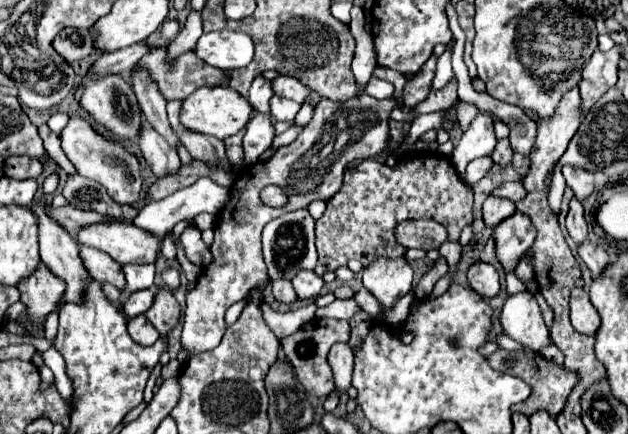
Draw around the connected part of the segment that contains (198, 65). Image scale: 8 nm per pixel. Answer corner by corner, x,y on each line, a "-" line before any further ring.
167,44
163,46
151,46
149,52
137,62
137,70
147,70
149,78
157,84
159,92
165,96
165,100
185,100
193,90
201,88
201,86
227,86
231,76
227,70
221,68
213,68
207,62
203,62
201,58
197,58
195,50
189,50
185,54
181,54
175,60
167,60

